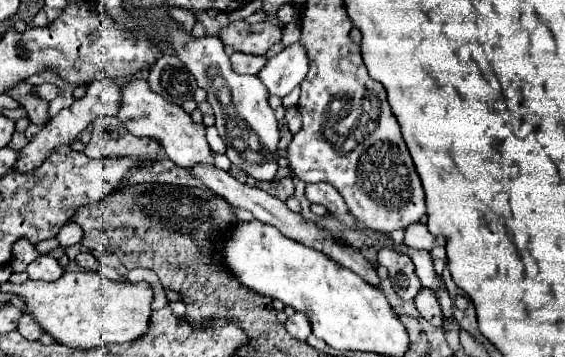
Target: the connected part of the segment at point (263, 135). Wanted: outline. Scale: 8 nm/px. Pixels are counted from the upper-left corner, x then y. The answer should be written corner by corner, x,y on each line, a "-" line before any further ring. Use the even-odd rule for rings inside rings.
171,17
163,19
161,25
165,29
165,41
173,47
173,53
179,57
181,63
185,63
185,67
189,67
189,71
197,79
197,85
207,91
207,101
213,107
217,119
215,127
219,131
219,137
225,139
225,153
231,159
231,163
259,181
273,181
277,171
275,151
279,141
279,129
275,113
267,103
267,87
259,81
257,75
237,75
233,71
219,37
195,37
-
171,23
175,23
175,31
171,31

